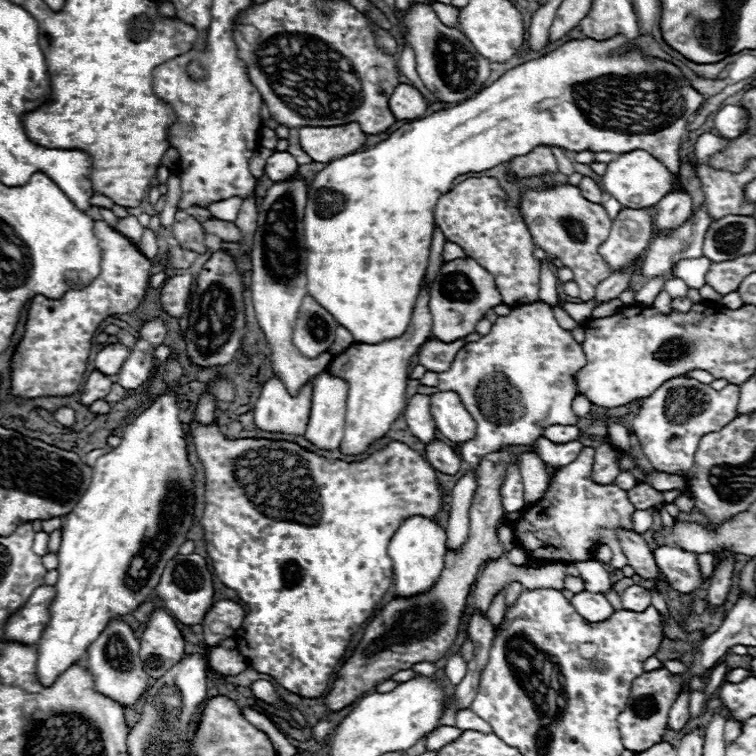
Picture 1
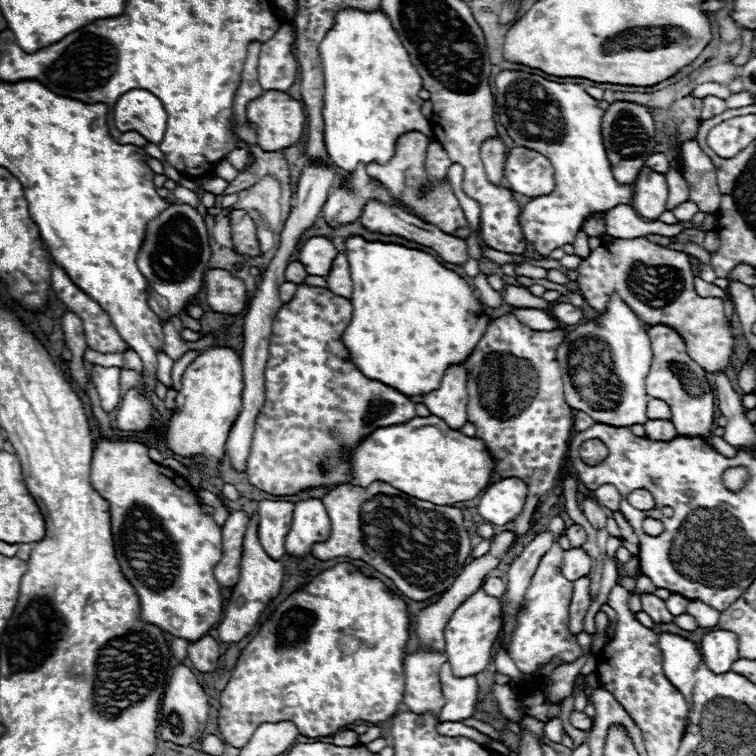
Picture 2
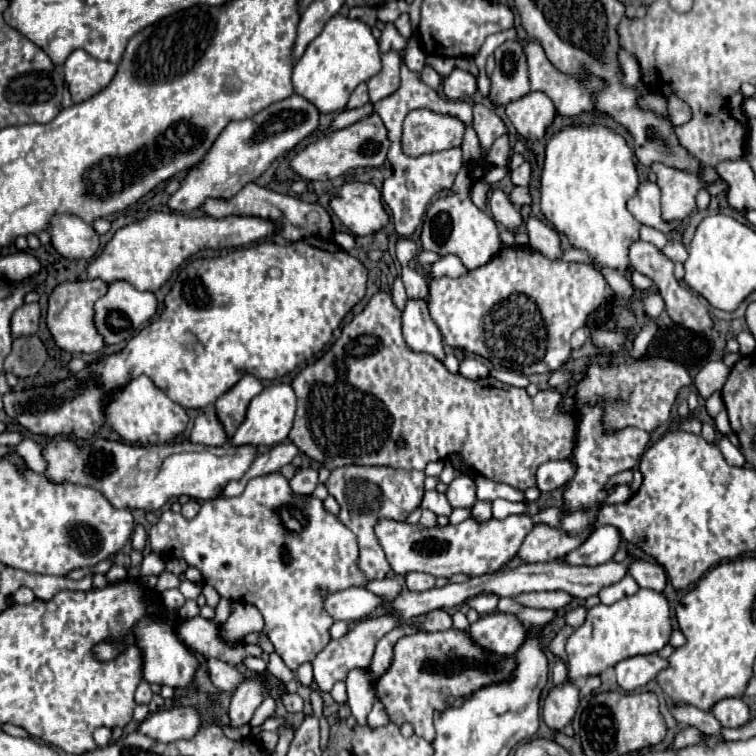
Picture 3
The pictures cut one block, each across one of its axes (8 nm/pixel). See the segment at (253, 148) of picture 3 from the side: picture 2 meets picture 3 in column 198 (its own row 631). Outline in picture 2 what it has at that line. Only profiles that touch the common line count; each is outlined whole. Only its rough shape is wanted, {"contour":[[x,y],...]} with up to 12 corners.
{"contour":[[100,438],[90,484],[140,620],[222,618],[220,526],[144,444]]}

